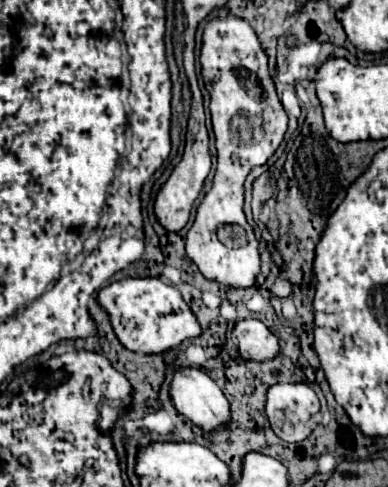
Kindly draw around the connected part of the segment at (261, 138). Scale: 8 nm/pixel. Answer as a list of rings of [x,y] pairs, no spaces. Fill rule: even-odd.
[[[214,17],[212,21],[208,21],[208,25],[204,27],[202,33],[202,47],[200,47],[200,67],[202,67],[202,79],[204,85],[210,93],[210,115],[212,115],[212,129],[214,129],[214,137],[216,137],[216,151],[218,151],[218,165],[216,165],[216,175],[214,175],[214,185],[212,189],[204,195],[198,211],[196,211],[196,219],[192,223],[192,227],[188,229],[186,235],[186,255],[198,265],[200,273],[206,279],[218,281],[222,285],[230,285],[230,287],[250,287],[254,283],[254,277],[258,275],[260,269],[260,257],[256,251],[256,237],[252,233],[252,227],[246,223],[244,219],[244,193],[242,193],[242,183],[246,179],[246,175],[250,173],[252,165],[264,165],[272,153],[278,149],[278,145],[282,143],[282,137],[288,129],[288,115],[282,109],[282,103],[276,95],[272,77],[268,73],[268,57],[262,51],[258,37],[254,33],[254,29],[240,17]],[[224,223],[236,223],[242,225],[246,229],[246,233],[250,233],[250,241],[246,245],[246,251],[232,251],[228,247],[224,247],[216,237],[214,231],[218,225]]]

